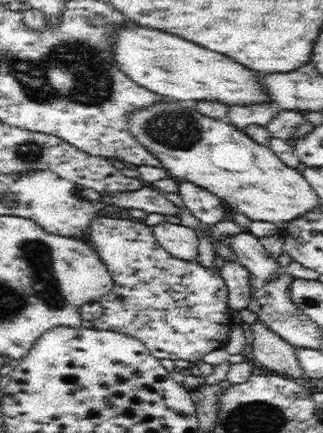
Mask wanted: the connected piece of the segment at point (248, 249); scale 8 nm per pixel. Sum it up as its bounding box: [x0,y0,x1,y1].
[225,231,281,281]

